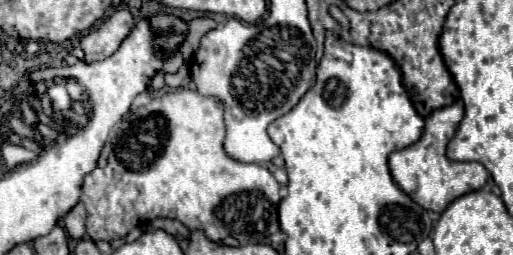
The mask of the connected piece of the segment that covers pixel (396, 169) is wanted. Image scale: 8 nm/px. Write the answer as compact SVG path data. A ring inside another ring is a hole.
M458 100L448 108L438 108L426 118L424 132L420 140L408 148L396 150L390 154L390 172L394 182L426 210L442 212L452 200L480 190L488 180L488 170L480 162L454 162L446 156L446 144L454 136L460 120L464 118L464 104Z

